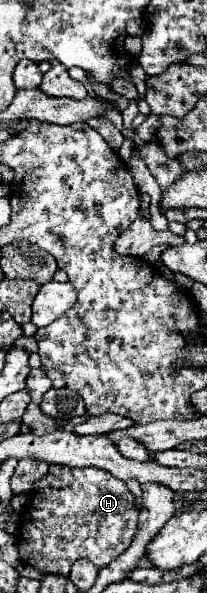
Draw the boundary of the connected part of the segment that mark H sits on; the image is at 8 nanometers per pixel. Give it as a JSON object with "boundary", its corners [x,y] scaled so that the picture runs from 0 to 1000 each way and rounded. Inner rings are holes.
{"boundary":[[[242,784],[232,801],[164,815],[155,841],[97,865],[77,912],[116,949],[184,963],[329,970],[367,943],[435,943],[493,958],[599,933],[657,899],[657,879],[657,838],[599,811],[454,788],[357,794],[348,788]]]}

